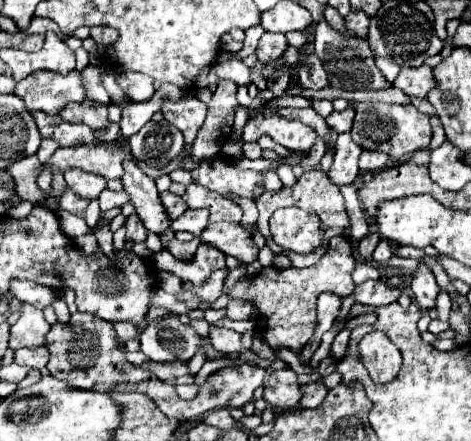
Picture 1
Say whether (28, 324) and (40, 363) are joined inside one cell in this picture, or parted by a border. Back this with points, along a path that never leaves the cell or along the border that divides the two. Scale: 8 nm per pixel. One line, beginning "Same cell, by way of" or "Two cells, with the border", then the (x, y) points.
Two cells, with the border (15, 352), (17, 350), (20, 350), (21, 348), (30, 348), (36, 350), (37, 348), (46, 346)

